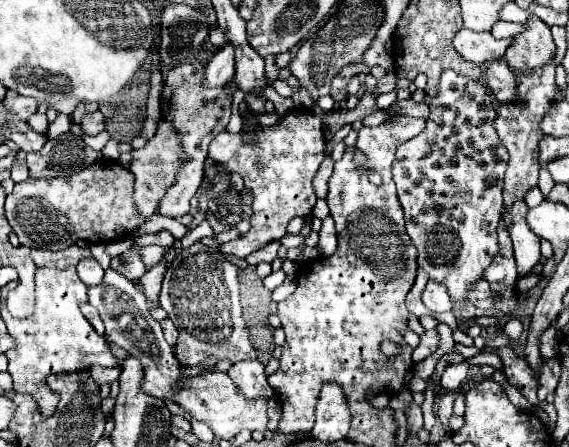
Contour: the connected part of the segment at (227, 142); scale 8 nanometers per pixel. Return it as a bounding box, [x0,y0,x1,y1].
[209,109,325,259]

